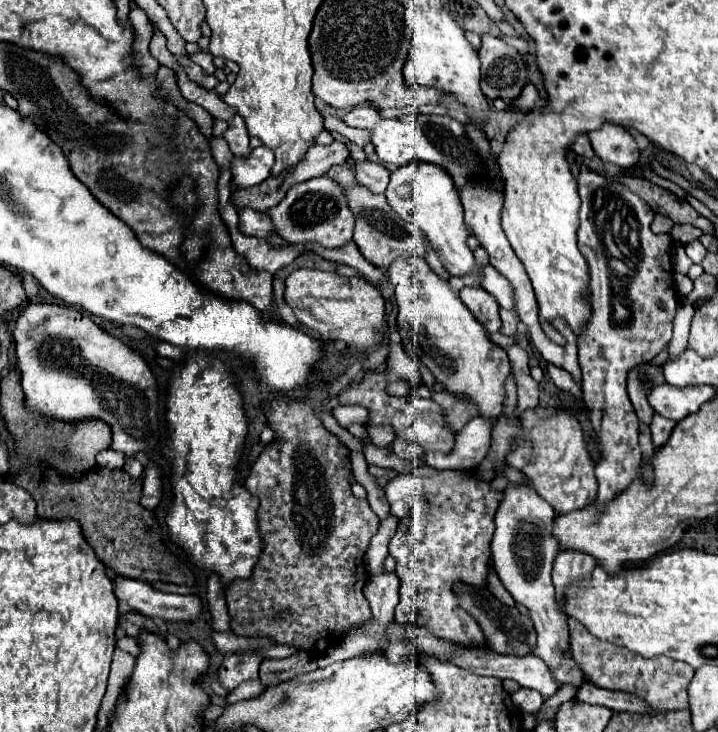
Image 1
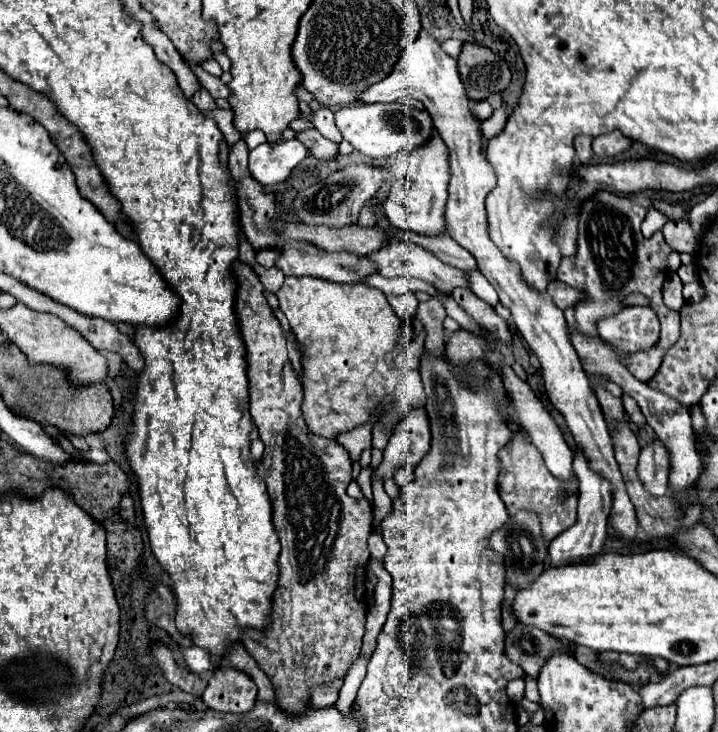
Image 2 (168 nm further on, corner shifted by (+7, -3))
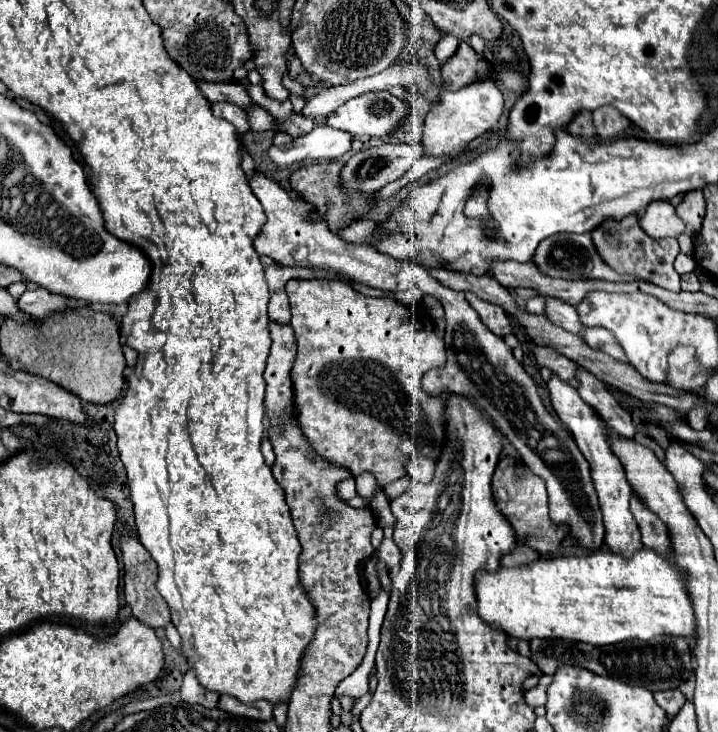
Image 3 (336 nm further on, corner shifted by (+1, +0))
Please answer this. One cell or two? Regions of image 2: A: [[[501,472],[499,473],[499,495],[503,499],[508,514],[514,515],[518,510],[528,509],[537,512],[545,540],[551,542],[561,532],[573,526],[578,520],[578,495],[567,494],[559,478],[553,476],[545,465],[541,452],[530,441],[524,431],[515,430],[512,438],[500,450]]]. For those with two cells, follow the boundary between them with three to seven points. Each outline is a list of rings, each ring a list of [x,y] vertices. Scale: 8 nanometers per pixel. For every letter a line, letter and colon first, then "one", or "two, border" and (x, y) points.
A: one

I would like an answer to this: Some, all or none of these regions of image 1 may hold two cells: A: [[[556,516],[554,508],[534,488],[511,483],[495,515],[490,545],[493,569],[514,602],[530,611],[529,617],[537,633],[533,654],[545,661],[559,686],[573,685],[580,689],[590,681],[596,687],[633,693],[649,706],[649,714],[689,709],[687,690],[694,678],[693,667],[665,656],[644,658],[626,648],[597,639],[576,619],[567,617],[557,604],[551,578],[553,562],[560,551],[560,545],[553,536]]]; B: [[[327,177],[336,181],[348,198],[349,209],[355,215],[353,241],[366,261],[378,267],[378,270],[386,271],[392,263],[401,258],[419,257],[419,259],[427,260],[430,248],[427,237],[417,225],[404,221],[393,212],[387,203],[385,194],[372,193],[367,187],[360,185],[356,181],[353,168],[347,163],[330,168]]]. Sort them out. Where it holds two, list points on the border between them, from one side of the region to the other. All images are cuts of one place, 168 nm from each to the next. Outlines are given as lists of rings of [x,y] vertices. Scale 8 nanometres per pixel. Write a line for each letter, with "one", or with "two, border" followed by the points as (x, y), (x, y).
A: two, border (568, 617), (570, 653), (587, 680)
B: one

